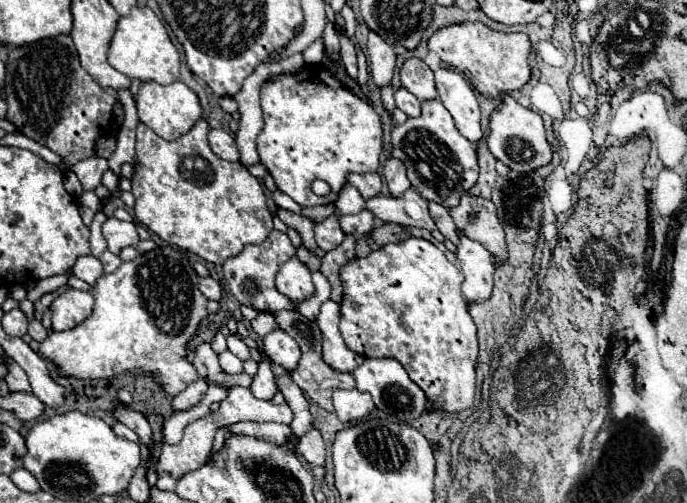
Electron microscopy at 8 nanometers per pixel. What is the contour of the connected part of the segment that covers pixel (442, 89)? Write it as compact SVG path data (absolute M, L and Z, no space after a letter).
M438 69L434 75L436 75L438 99L444 103L444 107L454 117L458 131L470 143L478 145L478 141L482 139L480 107L478 107L478 99L472 87L454 69Z

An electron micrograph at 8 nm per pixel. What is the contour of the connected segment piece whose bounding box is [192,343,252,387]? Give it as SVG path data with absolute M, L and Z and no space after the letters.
M208 343L198 345L196 355L194 355L194 367L200 373L202 379L206 379L210 385L222 385L222 387L234 387L234 385L242 385L242 387L250 387L252 377L248 377L246 373L238 373L238 375L228 375L226 371L222 371L220 363L218 363L218 355L212 351L212 347Z

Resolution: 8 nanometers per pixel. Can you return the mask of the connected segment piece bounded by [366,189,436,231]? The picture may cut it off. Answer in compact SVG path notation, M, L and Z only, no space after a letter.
M408 189L400 199L376 195L366 201L366 207L384 223L398 223L406 227L424 227L434 231L436 225L428 211L428 201L416 191Z

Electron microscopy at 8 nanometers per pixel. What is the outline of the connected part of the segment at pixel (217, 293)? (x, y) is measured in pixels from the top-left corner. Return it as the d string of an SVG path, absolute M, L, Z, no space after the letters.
M202 277L202 279L200 279L200 291L204 293L206 299L214 299L214 301L220 301L220 299L222 299L220 283L214 281L212 277Z

